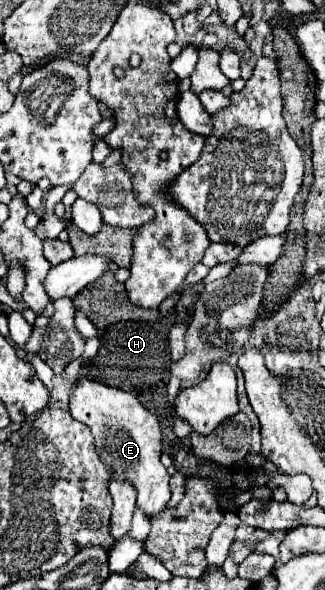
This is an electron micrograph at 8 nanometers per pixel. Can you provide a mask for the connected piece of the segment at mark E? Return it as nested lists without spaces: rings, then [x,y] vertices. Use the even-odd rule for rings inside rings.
[[[80,379],[74,383],[70,393],[70,413],[74,419],[90,427],[96,439],[100,459],[104,463],[110,463],[112,475],[118,479],[128,479],[136,487],[136,505],[142,507],[148,517],[166,511],[166,503],[170,499],[170,475],[166,467],[160,463],[162,433],[158,417],[146,411],[132,393],[90,379]]]

